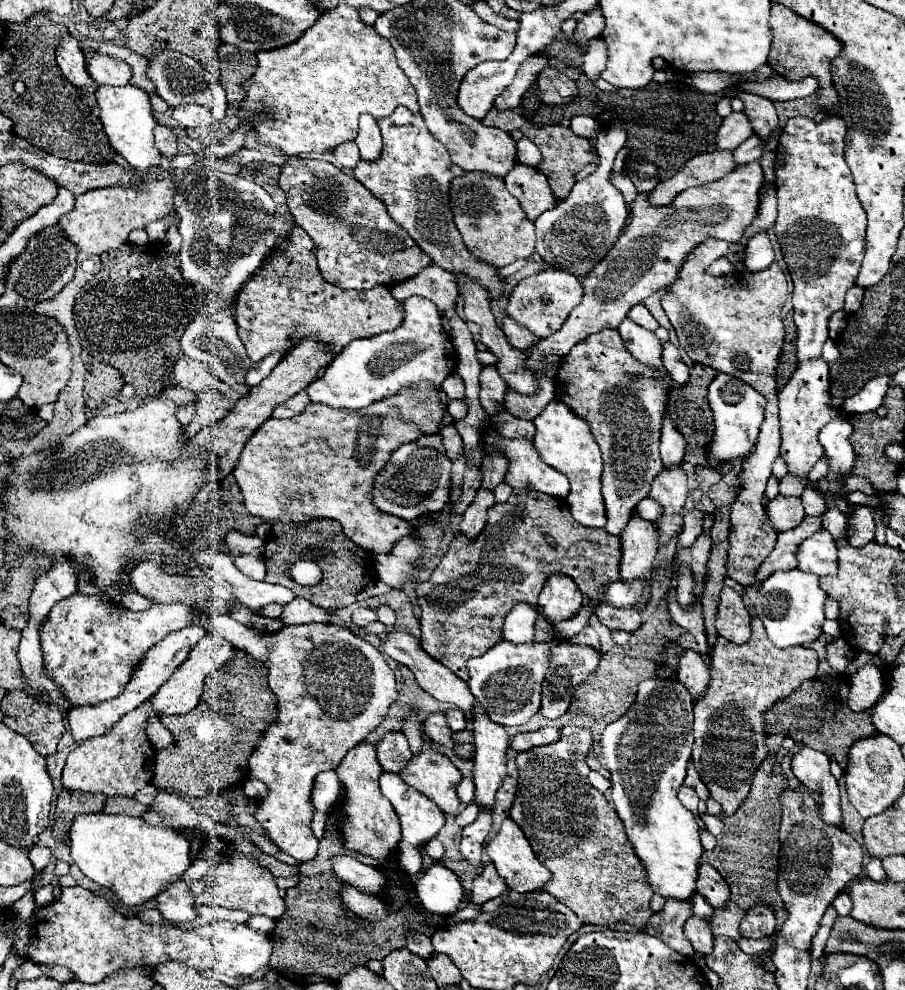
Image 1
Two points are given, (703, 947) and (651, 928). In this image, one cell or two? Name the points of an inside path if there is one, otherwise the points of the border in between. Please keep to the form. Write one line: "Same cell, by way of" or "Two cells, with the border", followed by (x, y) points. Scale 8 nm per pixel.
Two cells, with the border (694, 916), (691, 916), (685, 922), (684, 927), (685, 936), (693, 945), (694, 958)

